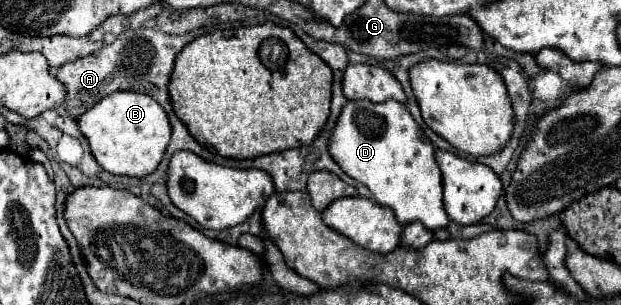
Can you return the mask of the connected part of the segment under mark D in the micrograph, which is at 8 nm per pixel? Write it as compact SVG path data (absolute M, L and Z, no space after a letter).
M348 101L330 137L330 153L346 175L370 189L376 203L396 213L398 223L420 221L430 231L448 225L450 219L442 205L442 171L434 159L434 145L422 135L406 105L398 101Z

